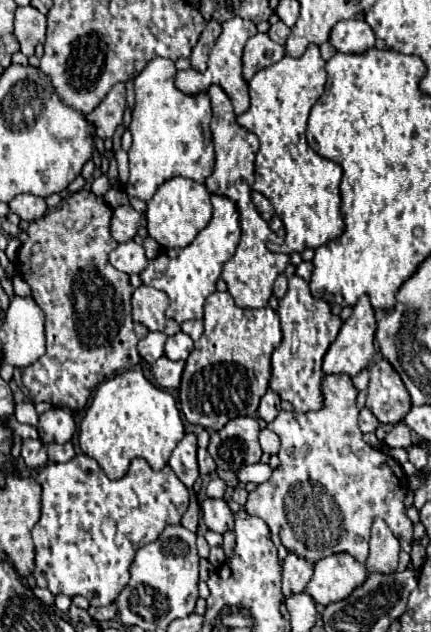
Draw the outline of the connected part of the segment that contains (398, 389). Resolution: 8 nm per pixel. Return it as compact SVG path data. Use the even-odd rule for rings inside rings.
M386 359L370 368L366 406L382 424L398 424L412 406L399 374Z

